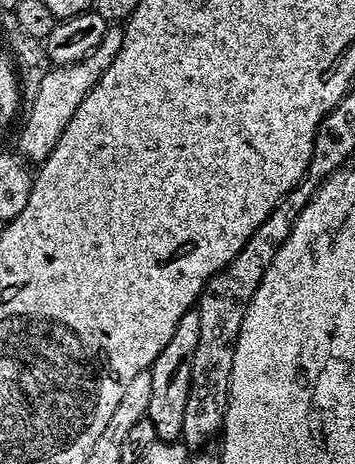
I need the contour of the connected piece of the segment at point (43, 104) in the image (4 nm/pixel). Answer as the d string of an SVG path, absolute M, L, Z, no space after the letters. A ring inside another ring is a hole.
M114 23L106 28L104 39L100 39L100 43L96 43L96 47L92 47L92 51L84 59L72 65L51 67L41 80L39 94L36 95L35 101L25 114L26 126L23 127L22 138L18 141L19 147L22 148L21 156L27 162L41 163L46 160L46 156L56 147L64 127L68 127L72 115L76 115L76 107L80 107L80 103L84 103L84 99L90 94L90 89L96 87L96 83L100 83L104 71L108 71L112 59L116 59L116 55L120 55L120 47L123 43L124 28L121 24Z

